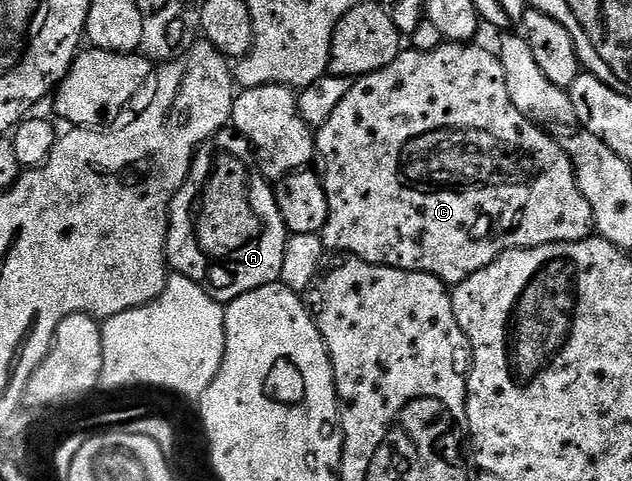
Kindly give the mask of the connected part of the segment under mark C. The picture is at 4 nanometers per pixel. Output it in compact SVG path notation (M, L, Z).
M445 42L437 50L429 50L428 52L400 51L399 57L393 62L389 62L389 66L385 66L381 71L371 72L367 76L358 77L355 85L349 90L349 94L341 100L336 109L333 110L332 116L318 129L315 137L315 155L317 157L317 165L319 164L320 168L318 168L318 171L321 173L323 189L329 202L329 218L321 233L324 249L330 250L335 254L360 256L363 260L368 260L370 264L383 264L386 268L400 268L406 272L424 272L430 276L435 276L448 286L454 286L460 284L465 278L469 278L477 270L487 268L502 252L508 252L514 248L536 248L546 244L568 244L569 242L588 239L592 235L595 226L593 210L589 206L589 202L585 202L585 194L581 194L579 183L575 177L575 168L567 157L567 152L564 150L562 143L558 139L555 141L553 137L546 136L543 133L546 131L540 125L536 124L535 121L528 118L525 114L521 114L521 110L517 110L517 106L513 106L513 98L509 98L509 86L505 86L505 70L501 66L498 55L492 49L490 52L489 49L478 48L477 45L478 43L475 42L466 44Z

